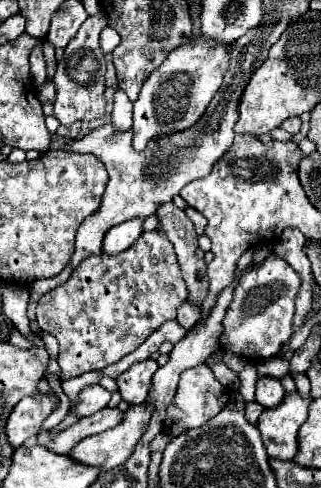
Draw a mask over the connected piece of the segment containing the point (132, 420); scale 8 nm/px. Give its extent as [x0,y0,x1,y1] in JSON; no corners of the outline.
[69,404,149,472]

